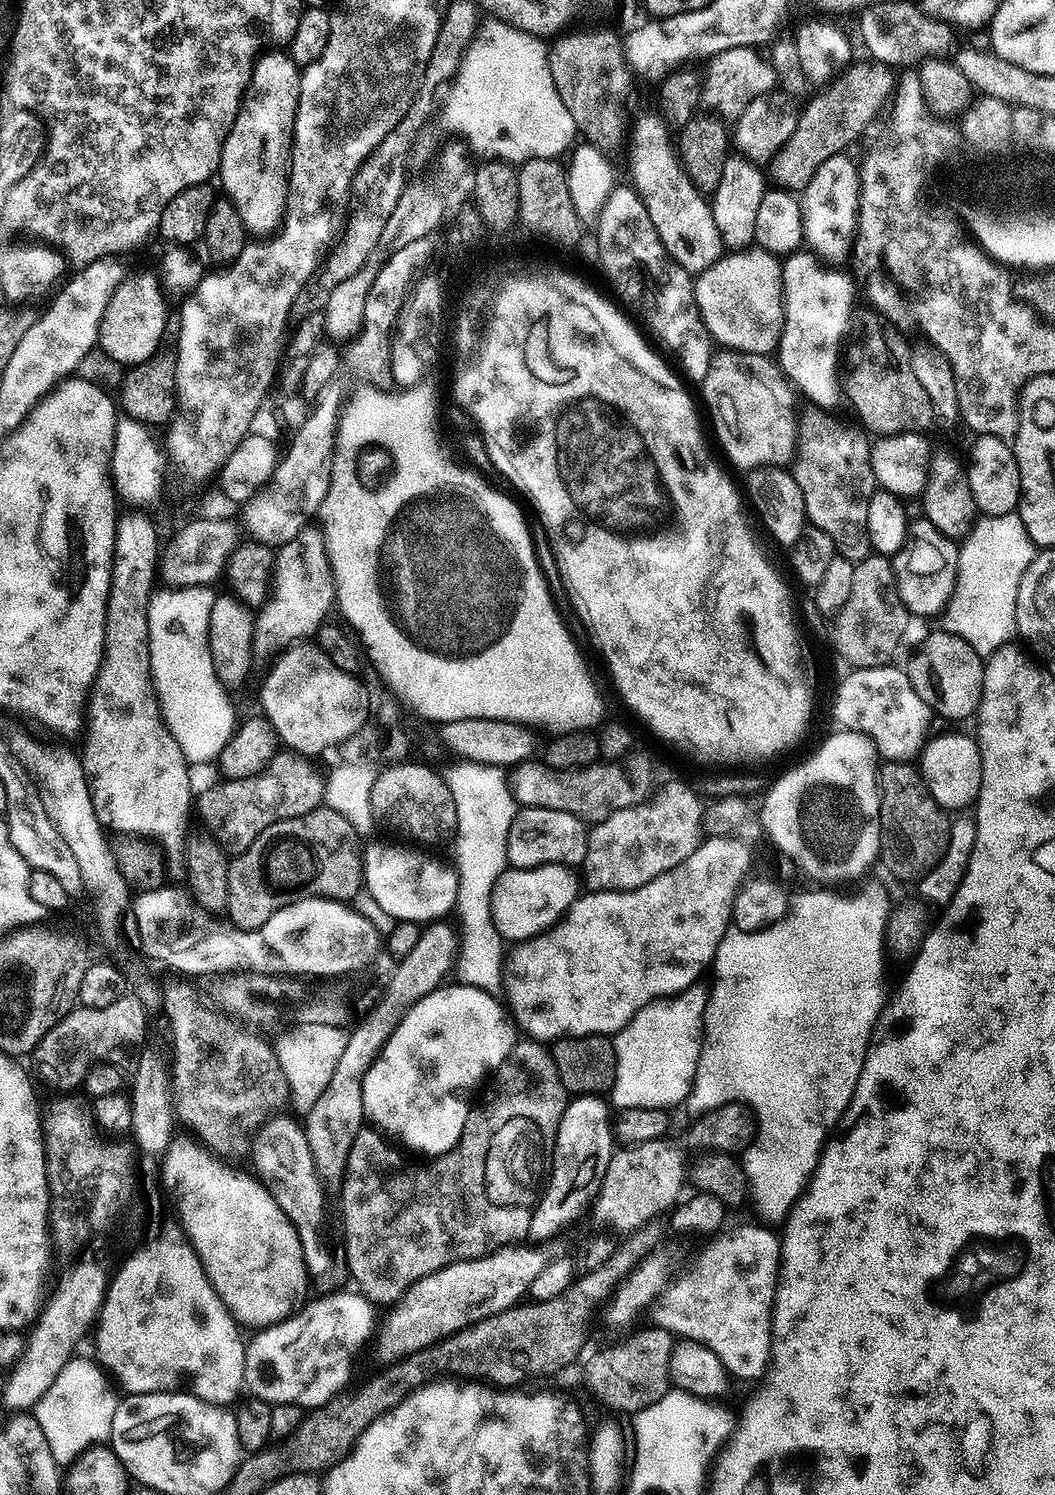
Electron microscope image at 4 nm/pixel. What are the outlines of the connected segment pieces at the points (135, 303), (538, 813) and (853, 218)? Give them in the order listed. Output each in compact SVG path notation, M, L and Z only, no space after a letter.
M148 272L137 276L125 275L124 280L114 290L106 306L105 316L101 320L99 351L104 351L112 360L125 366L146 362L158 352L160 339L164 336L164 327L168 324L168 308L164 305L166 292L161 281Z
M521 807L512 820L506 838L506 858L514 868L532 868L546 863L580 866L586 856L588 835L574 814L562 810Z
M848 154L827 156L817 165L808 183L799 193L801 230L803 243L809 244L811 251L821 261L836 266L853 251L856 239L857 216L859 214L860 174L857 161L852 161Z

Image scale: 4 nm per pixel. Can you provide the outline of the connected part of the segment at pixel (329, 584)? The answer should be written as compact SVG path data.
M315 527L314 531L308 532L305 528L278 548L272 565L272 587L268 599L255 613L254 619L254 646L253 653L257 657L269 656L275 658L281 652L289 649L294 644L307 641L319 633L321 624L329 619L334 608L336 599L336 583L332 577L332 567L328 561L326 542L323 531Z

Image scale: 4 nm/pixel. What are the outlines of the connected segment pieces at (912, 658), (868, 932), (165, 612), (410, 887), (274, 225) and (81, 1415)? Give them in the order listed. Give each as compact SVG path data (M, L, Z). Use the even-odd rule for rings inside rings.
M943 630L922 637L920 645L902 664L902 671L914 694L918 694L918 698L922 698L937 717L960 720L963 716L973 715L979 691L980 660L976 649L962 638Z
M866 882L861 888L860 894L852 896L840 896L830 892L800 892L789 897L786 913L779 920L773 921L767 927L760 928L755 932L743 932L733 927L724 933L716 946L720 953L720 960L712 957L710 965L711 975L720 972L720 984L710 984L715 990L716 996L709 992L708 1005L704 1011L704 1039L712 1048L700 1047L700 1055L708 1056L708 1064L704 1064L704 1072L700 1074L700 1080L693 1077L692 1085L696 1092L700 1092L700 1084L716 1084L712 1092L720 1092L720 1100L724 1096L748 1096L748 1105L751 1100L756 1100L756 1106L752 1111L760 1108L764 1112L764 1136L753 1136L752 1140L756 1148L749 1145L742 1152L742 1176L746 1181L746 1192L752 1195L752 1204L756 1208L781 1208L785 1209L793 1203L793 1200L805 1187L806 1177L813 1171L818 1157L825 1143L824 1115L831 1108L843 1109L852 1103L852 1095L856 1089L856 1080L860 1076L860 1070L864 1065L864 1055L868 1052L868 1041L865 1033L868 1024L872 1023L872 1016L878 1007L880 989L878 976L880 967L880 926L884 918L884 903L890 899L889 891L878 882Z
M206 586L204 591L196 592L193 588L172 588L176 596L165 596L163 591L157 591L152 599L156 604L150 602L148 607L148 625L150 626L150 658L152 659L152 683L156 689L156 698L160 702L160 715L168 712L172 720L208 720L204 728L196 728L196 724L180 724L176 728L174 739L178 746L184 751L184 756L188 759L189 765L204 766L208 762L204 756L209 756L212 761L219 757L216 748L223 750L220 744L228 744L224 741L224 736L232 737L228 731L228 708L233 704L224 704L224 697L228 692L216 692L216 688L196 688L196 684L216 684L218 680L212 680L214 673L214 662L208 664L210 656L210 646L204 648L204 628L210 630L210 610L214 610L214 602L217 593L214 591L211 596L208 593L212 588ZM200 708L200 712L196 712ZM208 712L212 716L208 716ZM200 736L200 740L196 740Z
M372 844L363 849L363 887L393 921L433 922L447 917L456 906L458 882L455 867L447 864L447 868L442 861L423 856L420 853L423 851L396 844Z
M270 50L261 55L240 114L224 140L218 180L224 183L223 195L232 201L247 231L256 238L271 237L284 222L296 115L300 109L301 71L301 65L287 51Z
M74 1356L57 1372L49 1390L34 1406L35 1418L47 1436L57 1465L71 1464L85 1449L111 1437L114 1413L120 1401L115 1391L107 1373L94 1360Z

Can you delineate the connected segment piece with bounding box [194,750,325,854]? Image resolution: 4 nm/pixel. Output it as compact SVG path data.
M291 750L277 751L273 756L270 770L258 776L241 780L224 780L204 793L199 793L194 808L204 819L203 827L211 832L228 854L239 854L246 851L274 822L286 818L298 818L310 814L310 810L324 804L325 777L311 765L309 757L301 756Z

